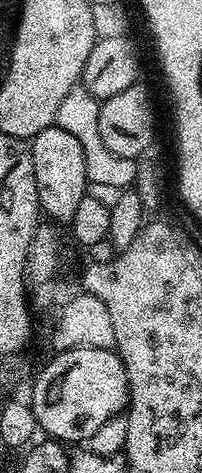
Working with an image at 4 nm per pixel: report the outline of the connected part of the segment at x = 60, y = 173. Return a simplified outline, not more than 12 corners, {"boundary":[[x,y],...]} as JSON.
{"boundary":[[54,123],[31,139],[42,214],[87,195],[83,147]]}

